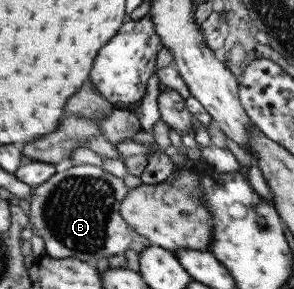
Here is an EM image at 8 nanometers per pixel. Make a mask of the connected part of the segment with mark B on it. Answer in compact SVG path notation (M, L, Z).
M72 165L64 172L55 172L47 182L30 190L28 228L32 236L42 238L44 254L55 259L74 257L96 262L126 250L140 253L151 245L150 241L128 227L118 213L120 202L128 192L122 179L103 172L96 165Z

